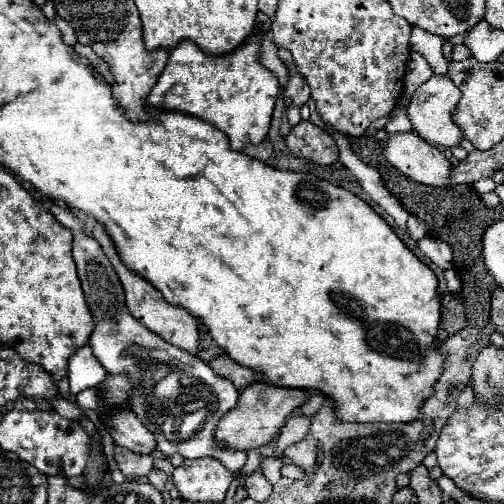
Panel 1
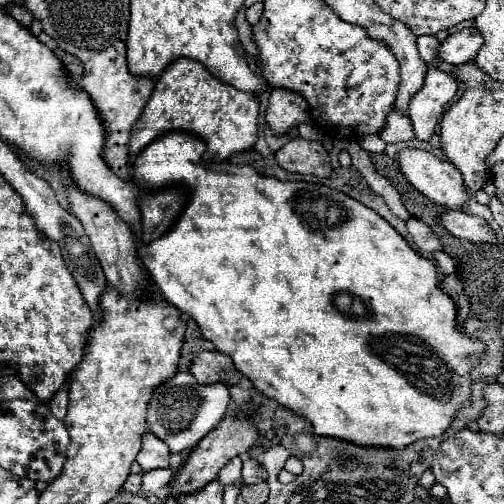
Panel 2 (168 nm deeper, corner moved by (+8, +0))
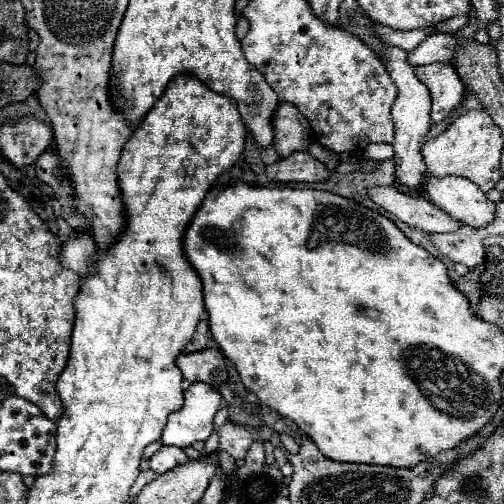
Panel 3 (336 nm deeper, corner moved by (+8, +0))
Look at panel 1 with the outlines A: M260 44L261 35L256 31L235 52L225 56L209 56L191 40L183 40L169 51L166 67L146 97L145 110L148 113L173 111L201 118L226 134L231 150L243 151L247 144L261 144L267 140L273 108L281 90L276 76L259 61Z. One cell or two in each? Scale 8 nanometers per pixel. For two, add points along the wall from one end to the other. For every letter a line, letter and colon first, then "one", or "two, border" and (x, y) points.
A: one

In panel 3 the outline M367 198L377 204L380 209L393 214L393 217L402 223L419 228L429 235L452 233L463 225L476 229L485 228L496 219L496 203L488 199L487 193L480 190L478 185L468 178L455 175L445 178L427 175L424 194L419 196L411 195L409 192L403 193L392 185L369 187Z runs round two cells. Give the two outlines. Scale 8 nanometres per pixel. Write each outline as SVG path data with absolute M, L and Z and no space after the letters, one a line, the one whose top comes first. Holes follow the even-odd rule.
M427 175L424 194L432 204L465 226L485 228L496 219L496 203L468 178Z
M395 186L369 187L367 192L369 201L374 202L380 209L393 214L393 217L413 228L432 235L434 233L452 233L462 227L454 221L451 215L436 207L425 194L419 196L403 193Z

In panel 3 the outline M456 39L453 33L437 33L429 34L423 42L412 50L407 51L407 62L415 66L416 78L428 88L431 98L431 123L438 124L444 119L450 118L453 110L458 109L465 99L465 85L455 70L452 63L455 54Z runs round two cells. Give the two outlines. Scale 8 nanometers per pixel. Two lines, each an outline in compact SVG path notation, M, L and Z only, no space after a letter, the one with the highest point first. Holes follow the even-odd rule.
M438 31L429 34L418 46L407 51L407 62L412 66L435 64L436 62L452 63L456 48L453 33Z
M436 62L415 66L416 78L428 88L431 98L431 123L450 118L465 99L465 85L453 63Z

